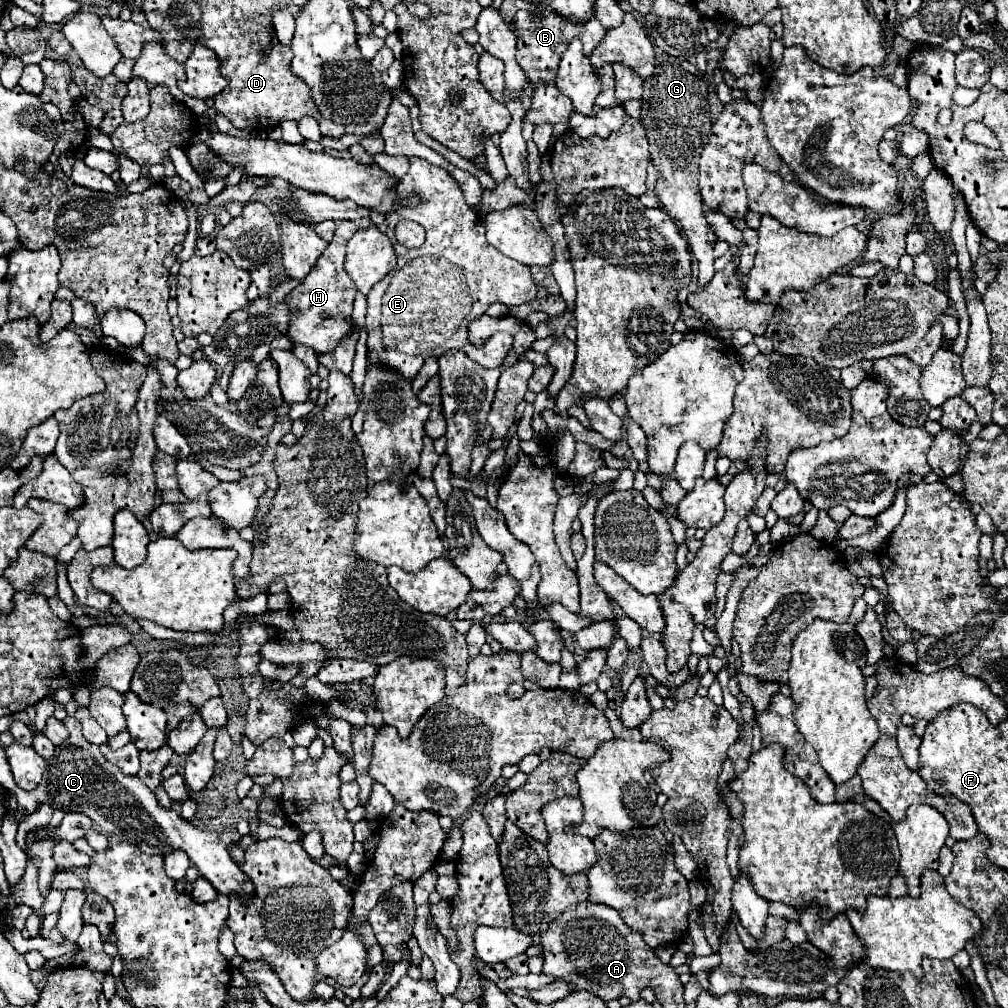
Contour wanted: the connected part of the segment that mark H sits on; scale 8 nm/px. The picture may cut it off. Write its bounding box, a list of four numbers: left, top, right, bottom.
[286,222,358,354]

